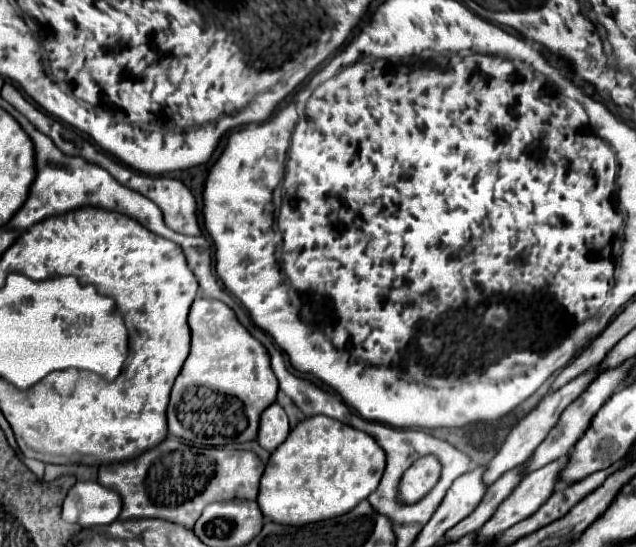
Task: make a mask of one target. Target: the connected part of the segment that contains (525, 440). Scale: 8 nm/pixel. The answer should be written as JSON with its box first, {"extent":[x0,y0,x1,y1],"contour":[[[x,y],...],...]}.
{"extent":[483,365,601,485],"contour":[[[593,365],[593,367],[589,367],[587,371],[583,371],[581,375],[577,375],[575,379],[571,379],[571,381],[569,381],[567,385],[563,385],[561,389],[545,395],[545,397],[541,399],[541,403],[539,403],[531,413],[527,413],[527,415],[511,429],[511,433],[507,435],[507,441],[503,443],[503,447],[499,449],[499,453],[493,457],[493,461],[489,463],[487,475],[483,475],[483,479],[487,479],[487,485],[491,485],[495,479],[499,479],[499,475],[503,475],[505,471],[521,465],[523,461],[527,461],[527,459],[533,455],[533,451],[537,449],[537,445],[539,445],[539,443],[547,437],[547,433],[555,427],[555,423],[559,421],[559,417],[561,417],[561,413],[565,411],[565,407],[567,407],[569,403],[573,403],[573,401],[589,387],[589,383],[597,377],[599,369],[601,369],[601,365]]]}

